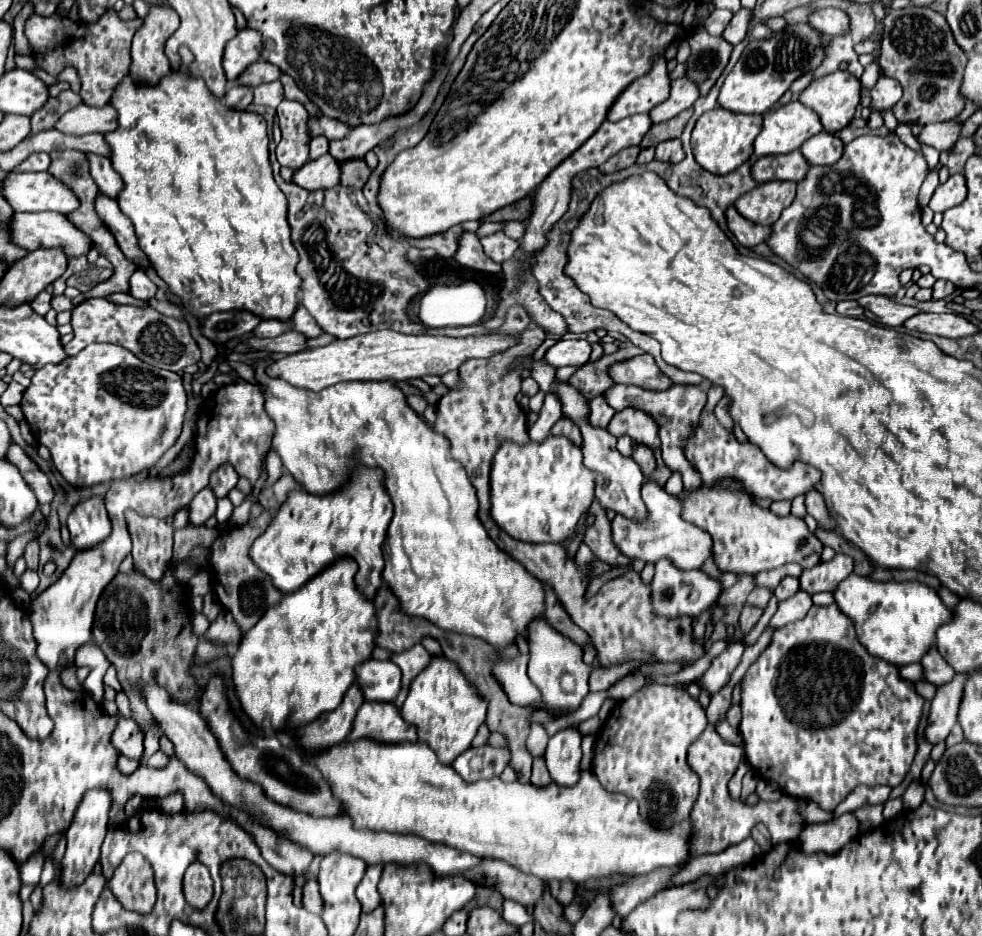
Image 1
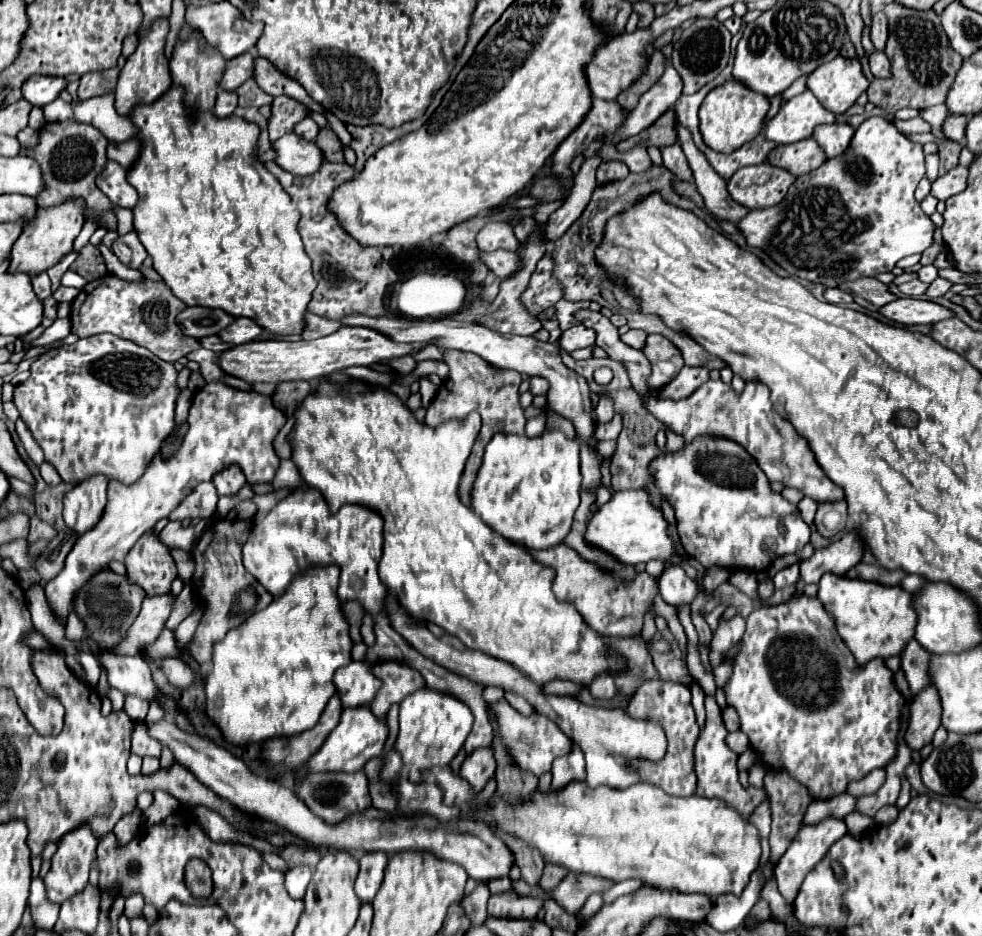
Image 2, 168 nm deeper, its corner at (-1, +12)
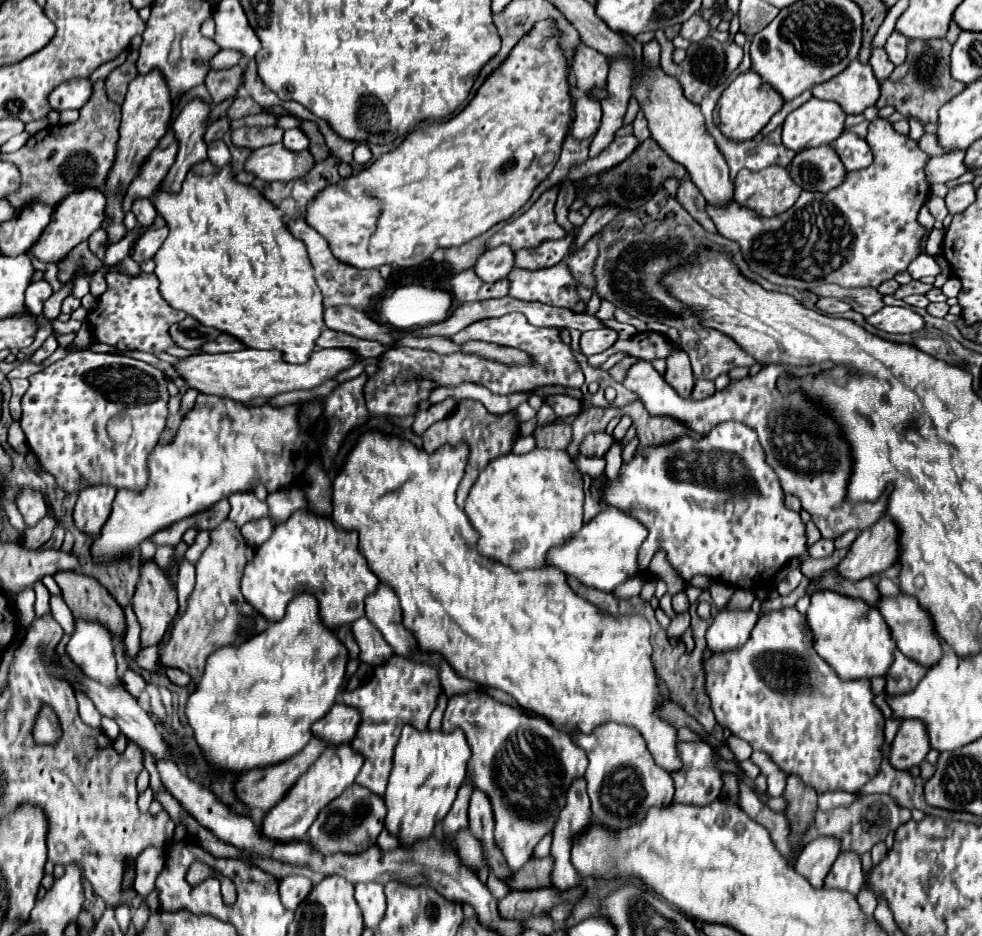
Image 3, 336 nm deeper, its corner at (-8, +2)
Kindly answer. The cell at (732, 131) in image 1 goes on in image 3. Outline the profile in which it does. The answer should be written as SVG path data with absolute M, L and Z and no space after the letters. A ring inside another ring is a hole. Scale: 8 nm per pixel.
M748 70L740 74L734 82L730 82L730 86L722 92L714 110L714 120L720 132L728 140L740 144L740 142L752 140L770 122L770 118L782 108L782 104L784 100L772 88L768 88L768 84L764 84L758 76L754 76L752 70Z

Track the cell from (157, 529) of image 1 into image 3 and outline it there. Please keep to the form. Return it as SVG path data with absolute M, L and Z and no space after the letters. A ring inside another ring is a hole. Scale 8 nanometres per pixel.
M152 558L144 560L140 564L140 578L136 584L134 598L132 598L132 606L134 606L134 612L136 612L138 622L142 626L142 634L140 634L142 644L144 646L150 646L150 644L156 646L160 642L162 634L166 632L170 620L178 612L178 596L176 596L176 586L170 582L166 570L162 570Z

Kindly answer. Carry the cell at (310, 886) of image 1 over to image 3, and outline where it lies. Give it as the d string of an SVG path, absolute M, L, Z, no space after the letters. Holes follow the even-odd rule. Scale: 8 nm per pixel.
M286 876L280 880L280 900L288 910L296 910L310 890L312 882L306 876Z

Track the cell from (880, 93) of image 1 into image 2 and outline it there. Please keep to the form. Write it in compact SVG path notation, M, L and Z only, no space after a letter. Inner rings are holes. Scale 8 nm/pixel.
M875 50L875 52L869 56L869 64L871 64L871 74L873 74L875 78L889 78L889 68L891 68L891 64L889 64L889 58L887 58L883 52Z

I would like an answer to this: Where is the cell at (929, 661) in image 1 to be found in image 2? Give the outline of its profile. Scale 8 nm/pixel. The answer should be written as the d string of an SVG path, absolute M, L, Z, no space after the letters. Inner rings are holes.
M911 640L905 644L905 652L901 652L899 658L901 658L901 670L905 672L905 680L909 684L911 696L915 696L921 688L925 688L929 684L927 664L931 660L931 654L921 650L917 646L917 642Z

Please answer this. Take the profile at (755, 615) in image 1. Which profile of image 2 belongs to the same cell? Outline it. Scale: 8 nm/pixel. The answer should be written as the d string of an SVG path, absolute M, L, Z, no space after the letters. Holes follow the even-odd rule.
M743 570L731 572L731 576L729 576L727 582L733 584L735 588L739 588L749 598L759 598L757 596L757 576L753 572L743 572Z

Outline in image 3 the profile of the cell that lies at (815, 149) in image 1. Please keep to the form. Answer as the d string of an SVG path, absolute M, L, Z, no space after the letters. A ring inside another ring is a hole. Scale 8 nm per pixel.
M844 132L838 140L832 142L832 148L840 156L840 160L848 172L860 170L860 168L866 168L868 164L872 164L872 152L870 152L866 140L862 140L860 136L856 136L852 132Z

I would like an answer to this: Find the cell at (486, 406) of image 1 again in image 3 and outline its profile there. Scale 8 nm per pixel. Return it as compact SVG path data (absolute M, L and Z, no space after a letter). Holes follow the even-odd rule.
M460 400L458 406L456 406L456 410L450 416L438 420L436 424L432 424L422 434L422 440L424 440L422 448L426 452L434 452L442 444L456 444L458 440L468 440L472 452L470 452L466 474L464 474L464 478L462 478L462 482L458 486L458 498L456 498L458 508L464 508L464 500L468 498L468 492L470 492L472 484L476 482L476 476L488 466L490 460L494 460L496 456L502 456L504 452L508 452L514 446L514 442L516 442L518 436L520 436L520 422L518 422L514 410L506 412L502 416L494 416L478 400Z

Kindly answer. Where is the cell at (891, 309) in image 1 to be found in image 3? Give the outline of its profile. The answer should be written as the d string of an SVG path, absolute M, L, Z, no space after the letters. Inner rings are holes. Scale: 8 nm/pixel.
M822 284L820 288L814 288L812 292L818 296L834 296L834 298L844 300L864 318L884 308L882 294L876 288L840 288L834 284Z

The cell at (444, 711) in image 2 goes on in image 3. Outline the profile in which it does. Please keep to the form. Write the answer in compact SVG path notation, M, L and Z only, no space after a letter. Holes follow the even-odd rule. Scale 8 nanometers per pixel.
M412 724L402 728L400 742L394 752L394 766L388 778L384 802L388 808L386 828L400 838L402 846L410 846L416 840L430 838L436 822L440 822L466 776L466 766L472 756L466 734L456 728L454 732L442 730L418 730Z

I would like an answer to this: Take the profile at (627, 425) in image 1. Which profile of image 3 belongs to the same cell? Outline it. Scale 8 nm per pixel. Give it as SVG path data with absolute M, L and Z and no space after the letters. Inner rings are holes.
M606 432L588 434L586 440L582 442L580 452L582 452L584 456L598 456L598 458L604 458L604 454L610 450L612 444L614 444L614 436L606 434Z

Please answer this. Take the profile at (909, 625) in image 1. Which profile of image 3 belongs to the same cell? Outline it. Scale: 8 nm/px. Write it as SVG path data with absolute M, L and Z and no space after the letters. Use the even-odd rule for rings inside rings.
M814 592L806 618L814 632L816 652L836 668L842 680L884 676L892 666L896 640L880 610L864 604L864 600L852 600L840 592Z

